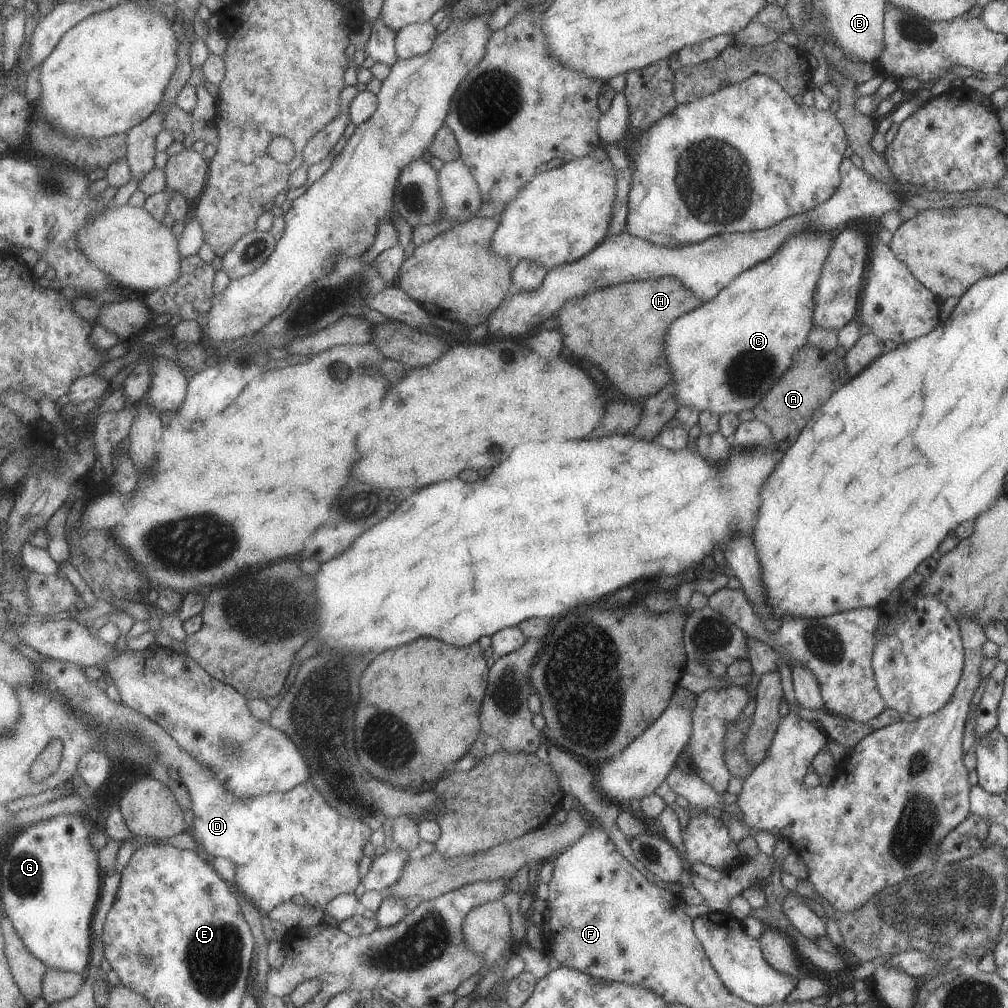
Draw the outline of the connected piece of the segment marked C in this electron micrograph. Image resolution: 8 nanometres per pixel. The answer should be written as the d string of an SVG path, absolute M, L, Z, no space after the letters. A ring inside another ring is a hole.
M805 229L798 233L792 234L779 248L769 255L769 258L763 259L761 262L755 263L755 266L740 272L737 276L731 279L711 300L701 303L701 306L694 308L692 311L678 316L667 327L664 335L665 346L664 355L670 368L670 380L676 382L676 399L679 406L687 405L701 411L709 411L713 414L721 416L723 413L737 414L740 410L751 410L759 399L773 386L776 378L792 363L791 359L794 357L795 351L799 350L800 346L807 344L807 335L812 329L812 312L814 311L815 301L814 292L819 280L819 275L826 261L827 255L831 250L837 230L828 231L821 229Z

